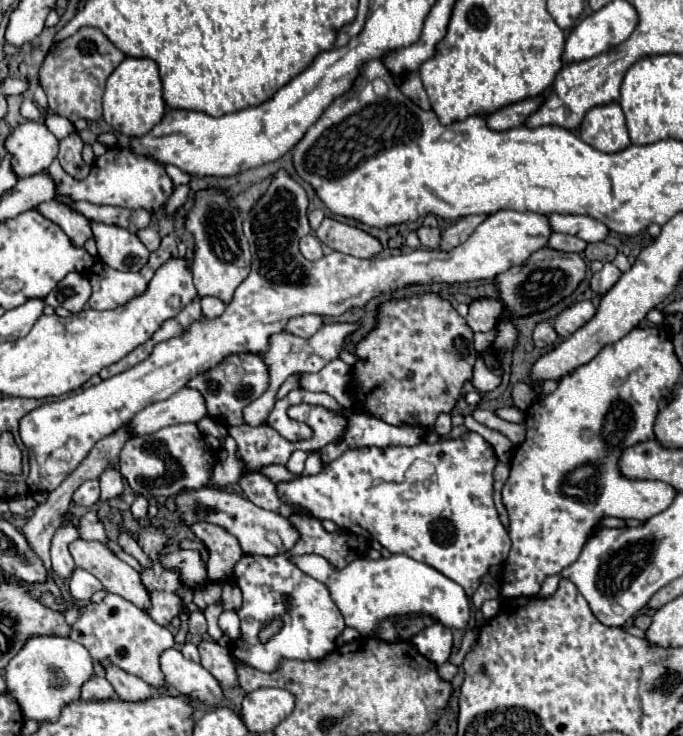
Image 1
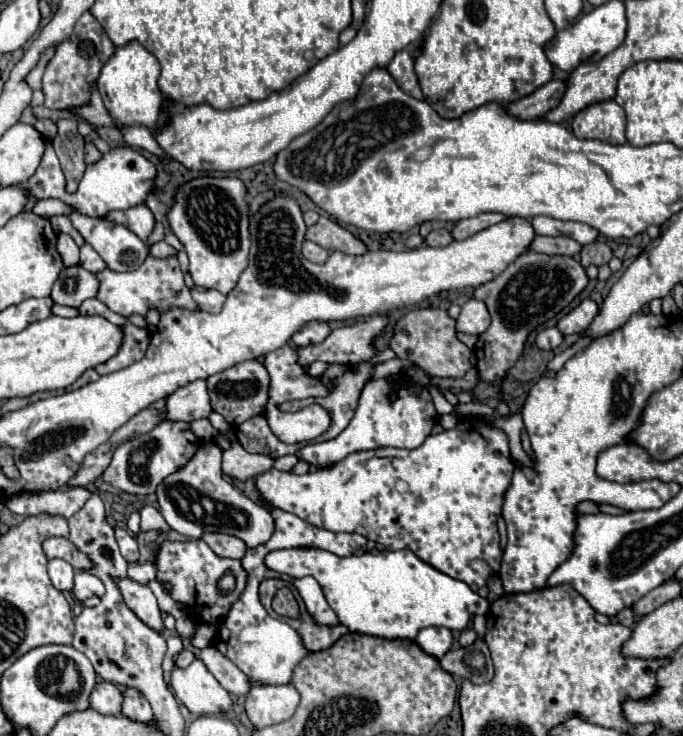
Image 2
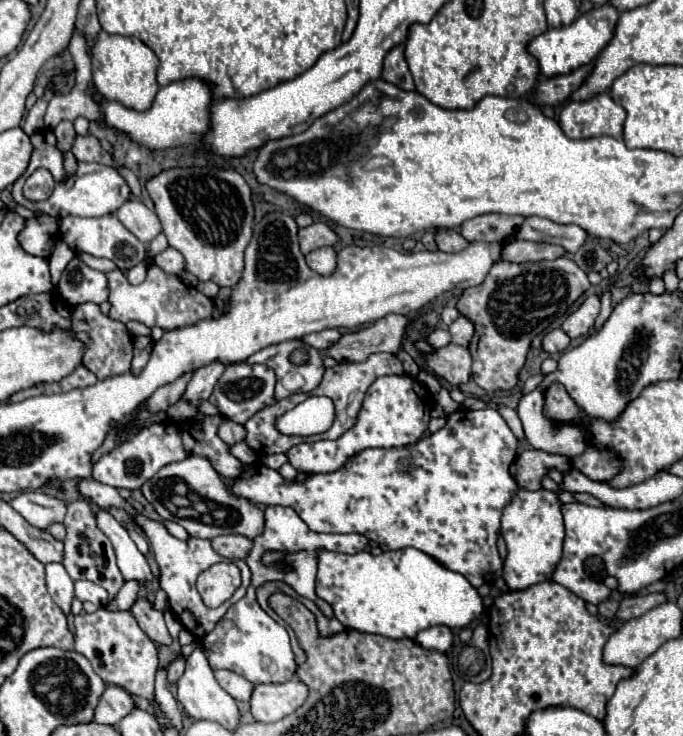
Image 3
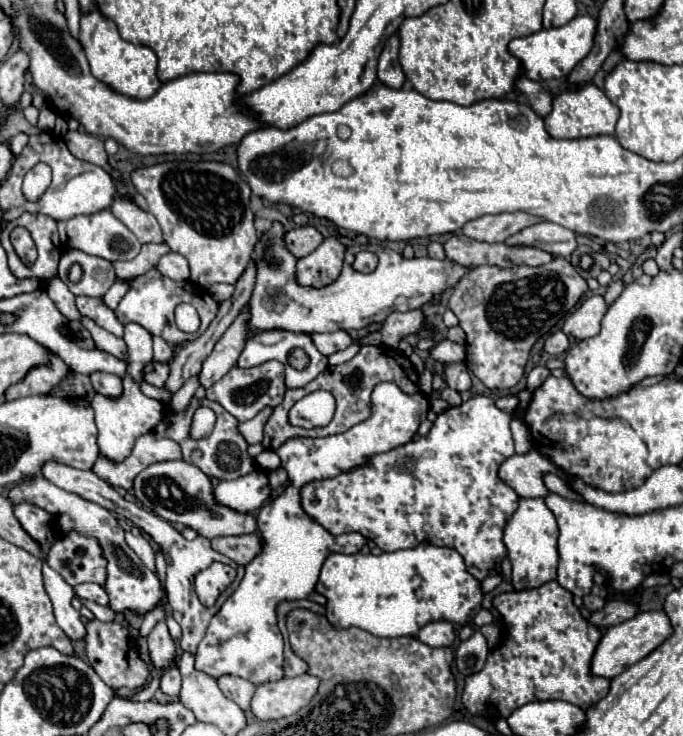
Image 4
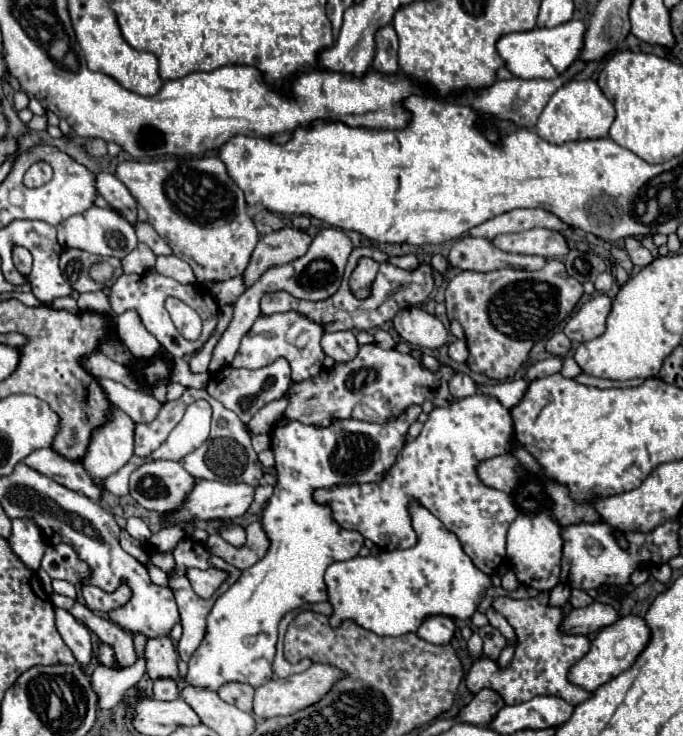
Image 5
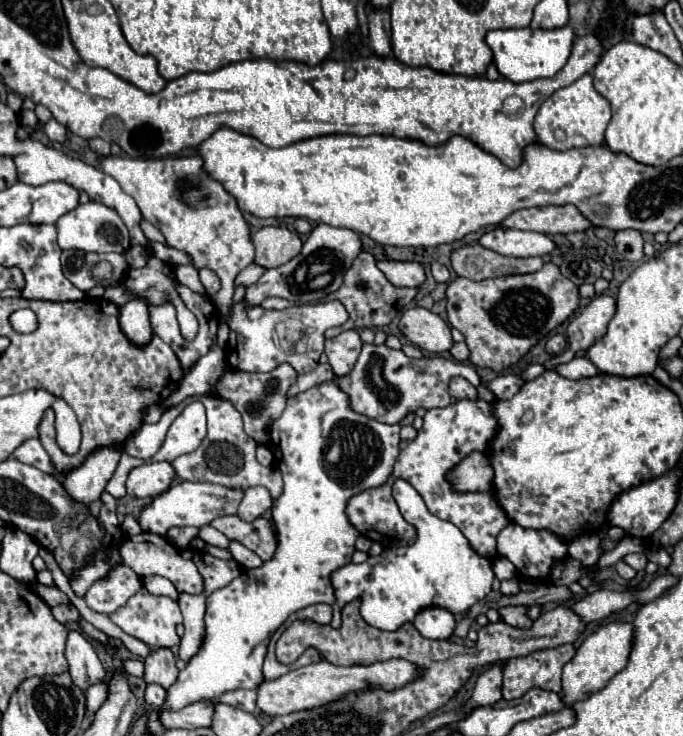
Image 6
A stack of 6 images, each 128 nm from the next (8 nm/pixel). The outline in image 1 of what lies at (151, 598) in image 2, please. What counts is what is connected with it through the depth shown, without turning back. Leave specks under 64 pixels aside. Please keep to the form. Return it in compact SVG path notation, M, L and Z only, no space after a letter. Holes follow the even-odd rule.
M76 540L70 544L70 552L76 566L94 574L104 584L106 592L118 594L142 610L150 606L148 592L140 584L140 574L116 558L102 542Z

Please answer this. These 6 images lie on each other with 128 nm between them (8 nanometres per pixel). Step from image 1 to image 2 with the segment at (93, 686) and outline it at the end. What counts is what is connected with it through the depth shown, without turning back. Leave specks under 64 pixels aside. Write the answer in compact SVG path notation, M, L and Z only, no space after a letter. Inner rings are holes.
M98 682L90 694L90 706L100 714L120 714L122 692L112 682Z

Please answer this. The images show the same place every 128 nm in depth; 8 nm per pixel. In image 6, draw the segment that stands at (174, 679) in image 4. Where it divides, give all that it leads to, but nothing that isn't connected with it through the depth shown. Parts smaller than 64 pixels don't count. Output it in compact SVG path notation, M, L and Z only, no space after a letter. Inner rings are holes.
M148 684L146 702L152 706L162 706L166 702L166 690L160 684Z

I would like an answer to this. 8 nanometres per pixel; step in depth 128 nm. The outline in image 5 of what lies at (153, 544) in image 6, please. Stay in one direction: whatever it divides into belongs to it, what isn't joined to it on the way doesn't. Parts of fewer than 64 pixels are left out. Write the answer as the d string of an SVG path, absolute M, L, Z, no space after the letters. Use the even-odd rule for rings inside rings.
M152 552L152 564L162 568L164 572L172 572L172 554L158 554L158 552ZM192 568L192 572L188 572L188 580L200 598L210 598L226 578L228 578L228 572L218 568L208 568L208 570Z

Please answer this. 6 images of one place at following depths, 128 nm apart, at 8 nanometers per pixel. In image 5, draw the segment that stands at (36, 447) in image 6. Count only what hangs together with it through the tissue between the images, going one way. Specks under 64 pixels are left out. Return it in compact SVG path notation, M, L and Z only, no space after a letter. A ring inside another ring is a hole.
M42 448L32 452L32 456L24 460L24 464L74 492L80 492L96 502L102 500L102 486L92 480L92 476L84 470L82 462L68 460L58 452L54 452L52 448Z

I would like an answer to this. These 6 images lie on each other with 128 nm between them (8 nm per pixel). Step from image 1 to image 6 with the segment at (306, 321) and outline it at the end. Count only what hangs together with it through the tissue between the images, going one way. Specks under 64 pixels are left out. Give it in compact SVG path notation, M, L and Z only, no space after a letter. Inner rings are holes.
M346 330L346 332L326 340L326 356L328 356L330 366L336 376L344 376L352 370L358 354L360 354L360 348L362 348L362 342L360 342L356 330Z

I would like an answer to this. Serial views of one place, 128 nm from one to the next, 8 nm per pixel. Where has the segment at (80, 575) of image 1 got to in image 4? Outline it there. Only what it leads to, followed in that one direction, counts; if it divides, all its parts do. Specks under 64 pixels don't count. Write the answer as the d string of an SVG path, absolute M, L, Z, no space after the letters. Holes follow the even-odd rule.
M78 584L78 586L74 586L74 592L82 600L94 600L94 602L98 602L102 606L108 604L108 594L98 584Z

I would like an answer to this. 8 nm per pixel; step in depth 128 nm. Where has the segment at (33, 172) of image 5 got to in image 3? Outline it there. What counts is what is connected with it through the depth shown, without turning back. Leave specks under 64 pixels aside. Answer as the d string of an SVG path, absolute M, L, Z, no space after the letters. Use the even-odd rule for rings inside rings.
M44 168L36 170L24 184L24 196L28 200L46 200L50 194L52 194L52 188L54 188L54 180L52 180L52 174Z

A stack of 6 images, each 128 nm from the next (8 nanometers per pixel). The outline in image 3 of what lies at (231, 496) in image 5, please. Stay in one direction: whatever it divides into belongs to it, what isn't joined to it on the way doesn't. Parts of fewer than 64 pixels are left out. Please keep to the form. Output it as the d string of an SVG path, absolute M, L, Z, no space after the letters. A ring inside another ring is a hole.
M458 410L448 416L442 430L426 434L414 446L364 450L348 458L342 468L328 474L308 474L304 478L286 480L278 470L264 464L250 466L240 474L232 486L236 496L264 506L288 506L310 526L314 532L358 532L368 540L380 544L382 550L416 548L432 556L436 562L452 572L462 574L474 588L492 582L502 574L502 560L496 548L500 532L500 516L508 500L516 494L518 484L510 474L510 466L518 454L518 438L512 434L504 418L492 410Z

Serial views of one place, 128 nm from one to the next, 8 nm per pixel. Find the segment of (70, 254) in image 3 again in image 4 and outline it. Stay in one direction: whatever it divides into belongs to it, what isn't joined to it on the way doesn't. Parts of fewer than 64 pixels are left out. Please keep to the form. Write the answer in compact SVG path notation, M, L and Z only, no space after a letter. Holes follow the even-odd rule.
M52 276L48 280L46 292L48 292L50 300L56 304L56 308L60 308L60 312L64 312L64 316L68 316L68 320L76 320L76 316L80 316L76 312L76 306L74 306L76 296L72 296L68 286L58 276Z

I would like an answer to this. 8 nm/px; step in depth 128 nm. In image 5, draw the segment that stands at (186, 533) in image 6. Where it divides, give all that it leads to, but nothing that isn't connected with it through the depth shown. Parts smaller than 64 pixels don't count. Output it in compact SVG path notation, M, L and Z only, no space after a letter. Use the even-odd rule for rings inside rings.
M170 526L170 528L160 530L158 534L152 534L150 540L148 540L148 544L156 552L170 552L176 546L176 540L182 540L182 538L184 538L184 530L180 530L176 526Z

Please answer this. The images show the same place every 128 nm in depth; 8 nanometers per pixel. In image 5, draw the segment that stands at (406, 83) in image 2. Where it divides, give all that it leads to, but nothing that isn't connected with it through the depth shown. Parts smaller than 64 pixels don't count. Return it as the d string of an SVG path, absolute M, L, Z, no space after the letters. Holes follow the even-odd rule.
M386 26L376 34L376 56L372 68L384 76L398 74L398 36L394 26Z

